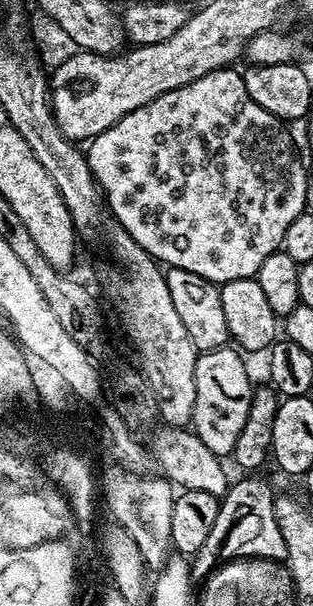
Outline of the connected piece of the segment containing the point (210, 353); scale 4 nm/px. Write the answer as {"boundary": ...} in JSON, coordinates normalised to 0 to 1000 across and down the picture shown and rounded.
{"boundary":[[[751,573],[665,576],[639,581],[623,607],[629,658],[617,665],[610,701],[642,729],[703,757],[741,752],[748,733],[796,685],[808,634],[773,587],[780,584]]]}

